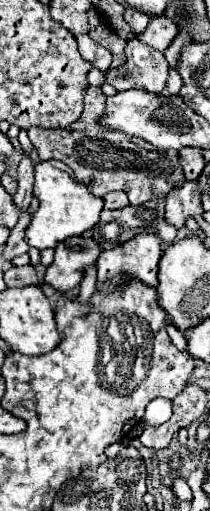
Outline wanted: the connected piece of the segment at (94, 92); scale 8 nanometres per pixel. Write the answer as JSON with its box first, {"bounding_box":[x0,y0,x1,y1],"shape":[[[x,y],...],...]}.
{"bounding_box":[29,87,185,205],"shape":[[[89,87],[85,91],[85,111],[75,125],[67,129],[29,129],[29,139],[39,159],[59,159],[69,165],[75,179],[85,183],[95,197],[103,197],[111,191],[127,193],[129,205],[145,205],[147,201],[167,197],[175,187],[185,183],[177,151],[161,151],[139,137],[99,125],[99,117],[105,113],[103,107],[105,95],[101,87]]]}

